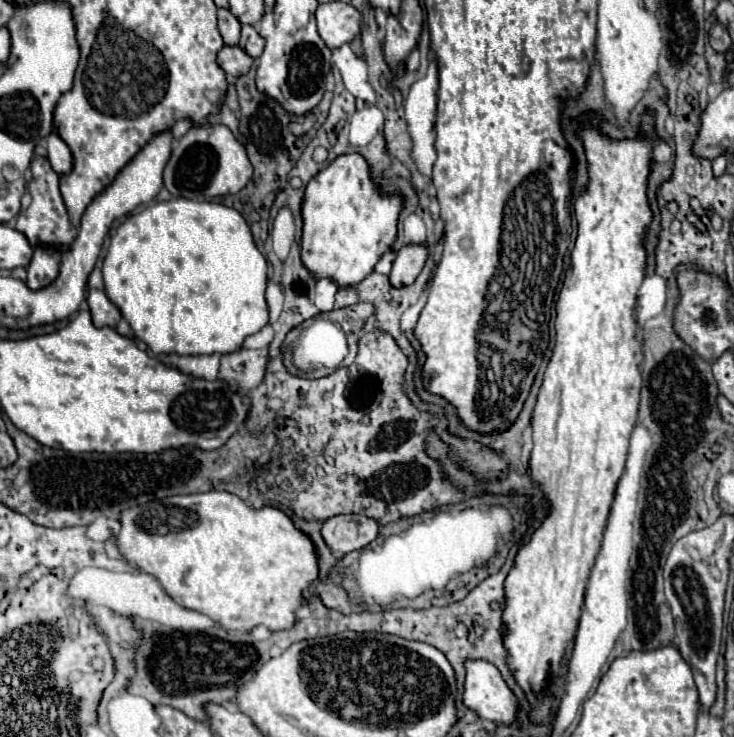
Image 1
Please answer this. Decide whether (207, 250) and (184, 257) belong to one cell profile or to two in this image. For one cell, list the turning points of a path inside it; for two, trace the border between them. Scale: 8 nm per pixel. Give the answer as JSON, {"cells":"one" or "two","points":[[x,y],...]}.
{"cells":"one","points":[[190,245]]}

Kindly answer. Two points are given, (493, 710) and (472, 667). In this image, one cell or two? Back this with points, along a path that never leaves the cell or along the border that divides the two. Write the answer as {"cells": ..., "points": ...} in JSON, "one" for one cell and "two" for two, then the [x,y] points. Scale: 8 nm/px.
{"cells":"one","points":[[492,697]]}

